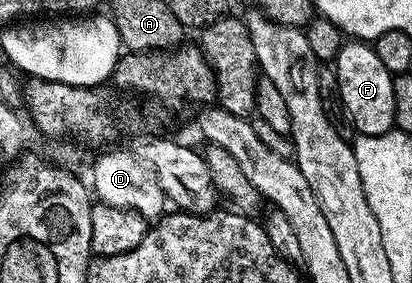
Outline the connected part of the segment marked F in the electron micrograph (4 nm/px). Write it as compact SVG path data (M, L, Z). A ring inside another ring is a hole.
M349 40L342 45L340 52L335 59L335 71L338 78L338 92L340 105L345 105L345 110L349 113L352 129L357 134L367 136L379 136L388 134L394 129L395 120L395 88L393 87L393 75L387 68L383 68L383 63L379 56L375 56L372 45L365 40Z

